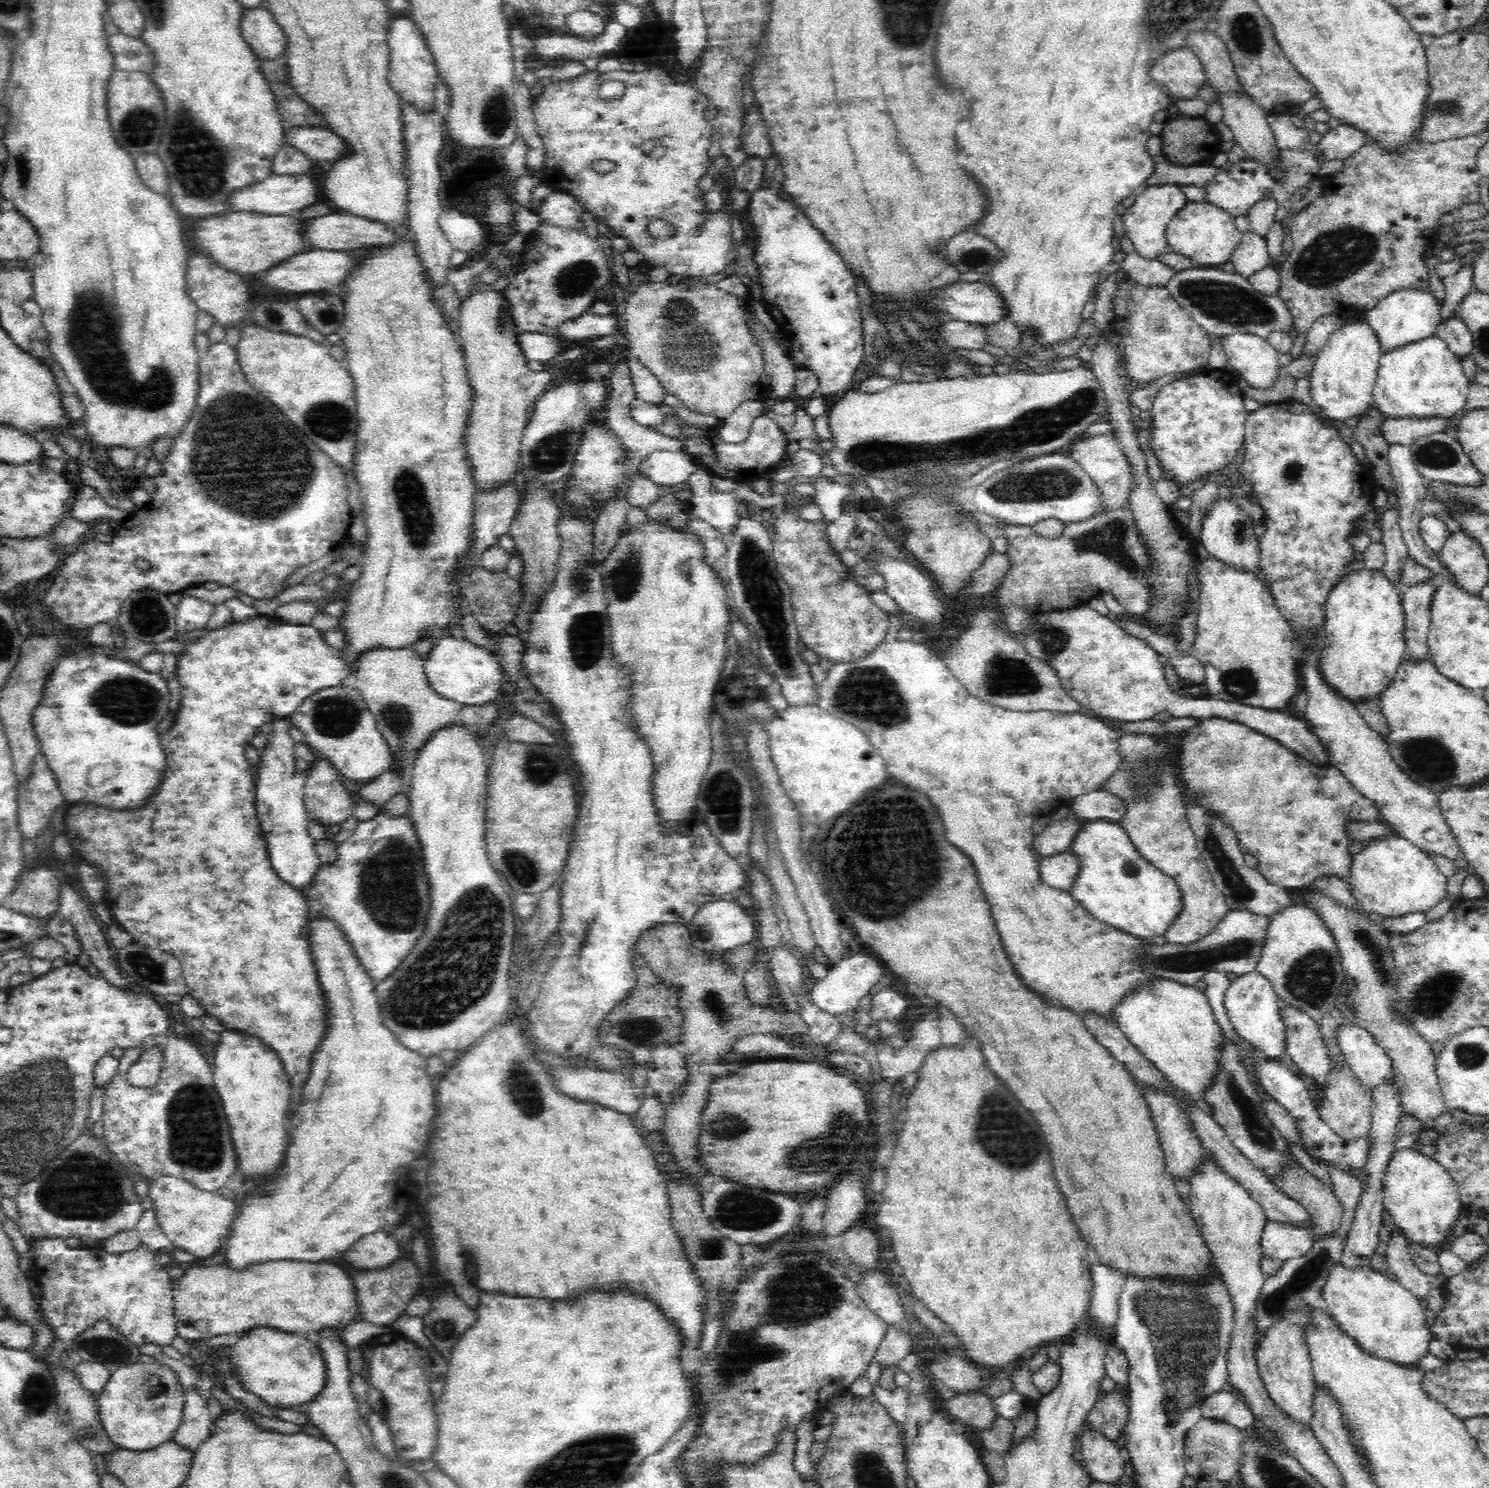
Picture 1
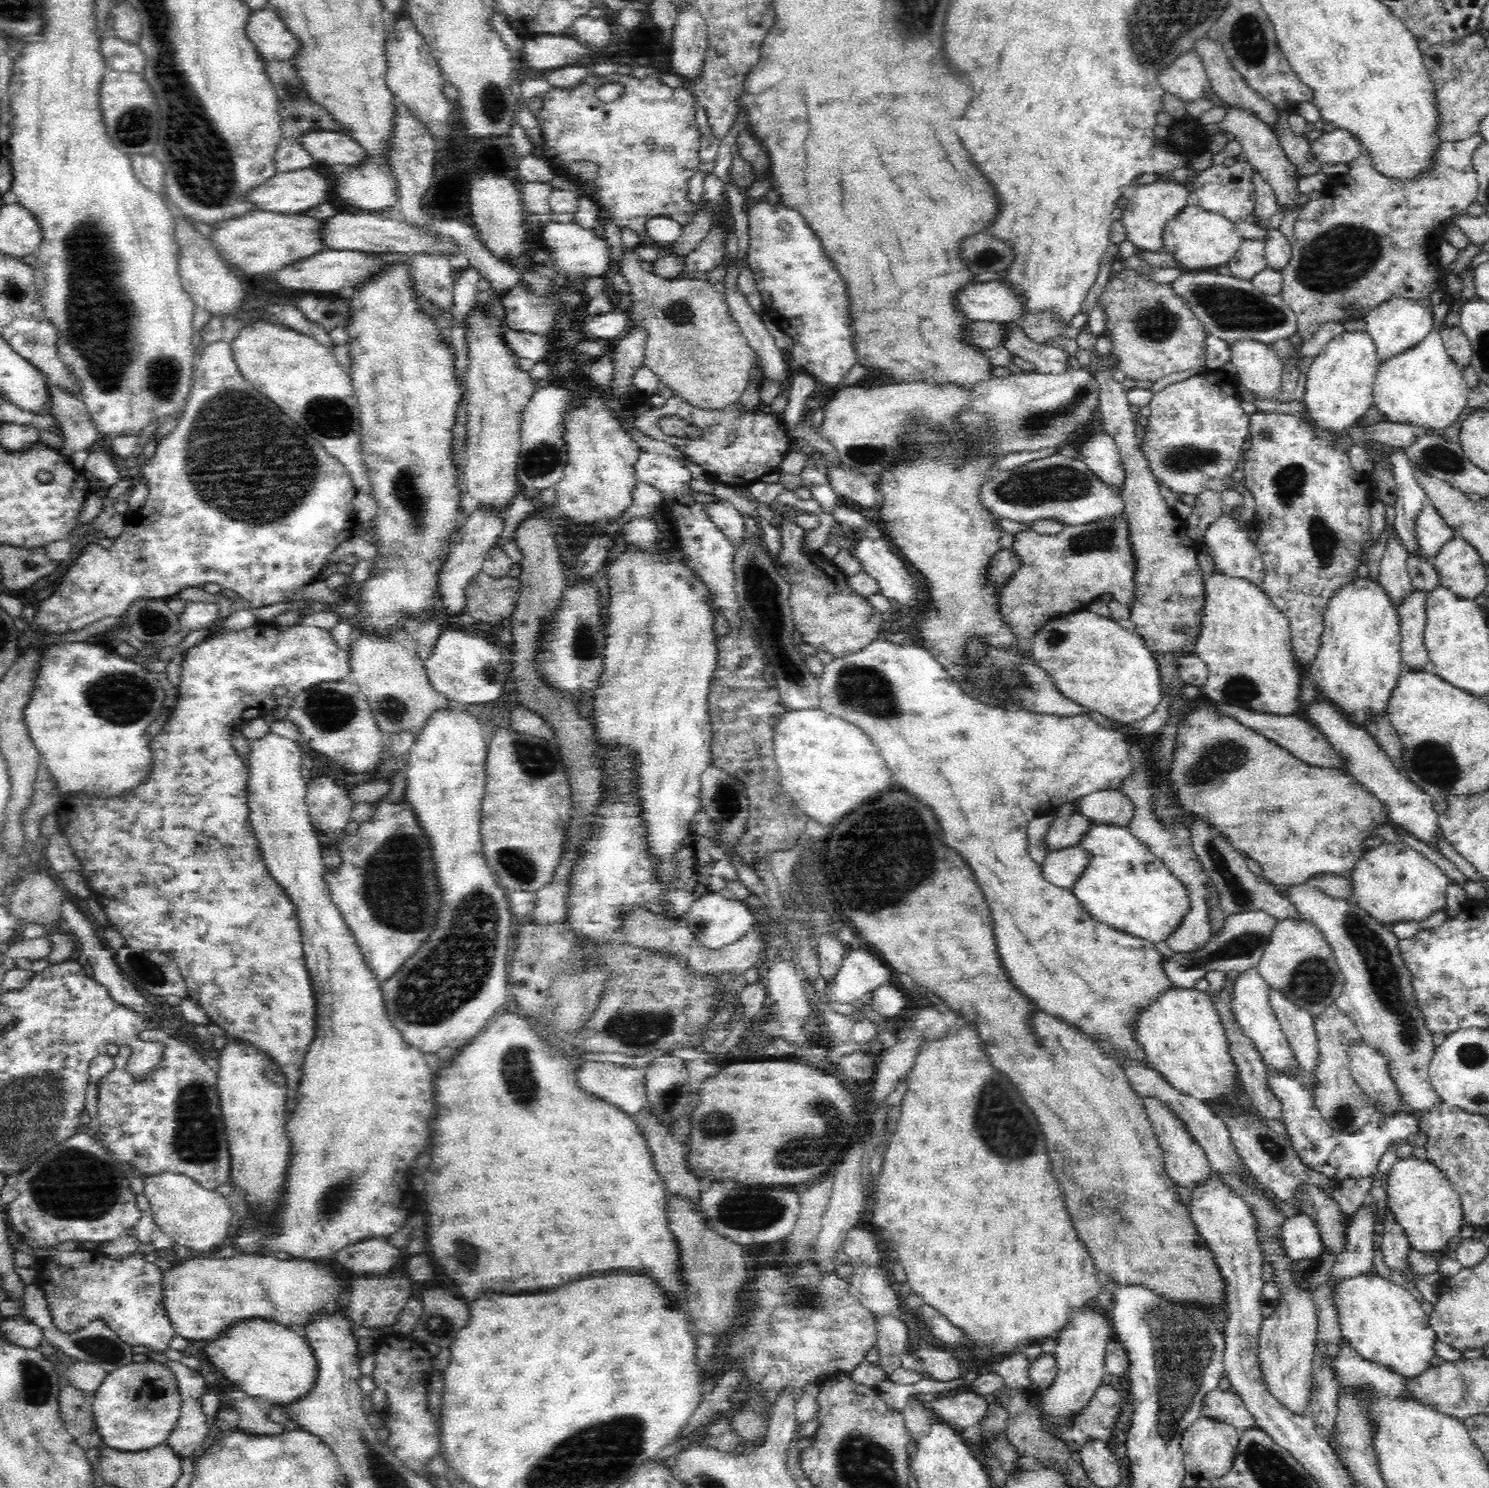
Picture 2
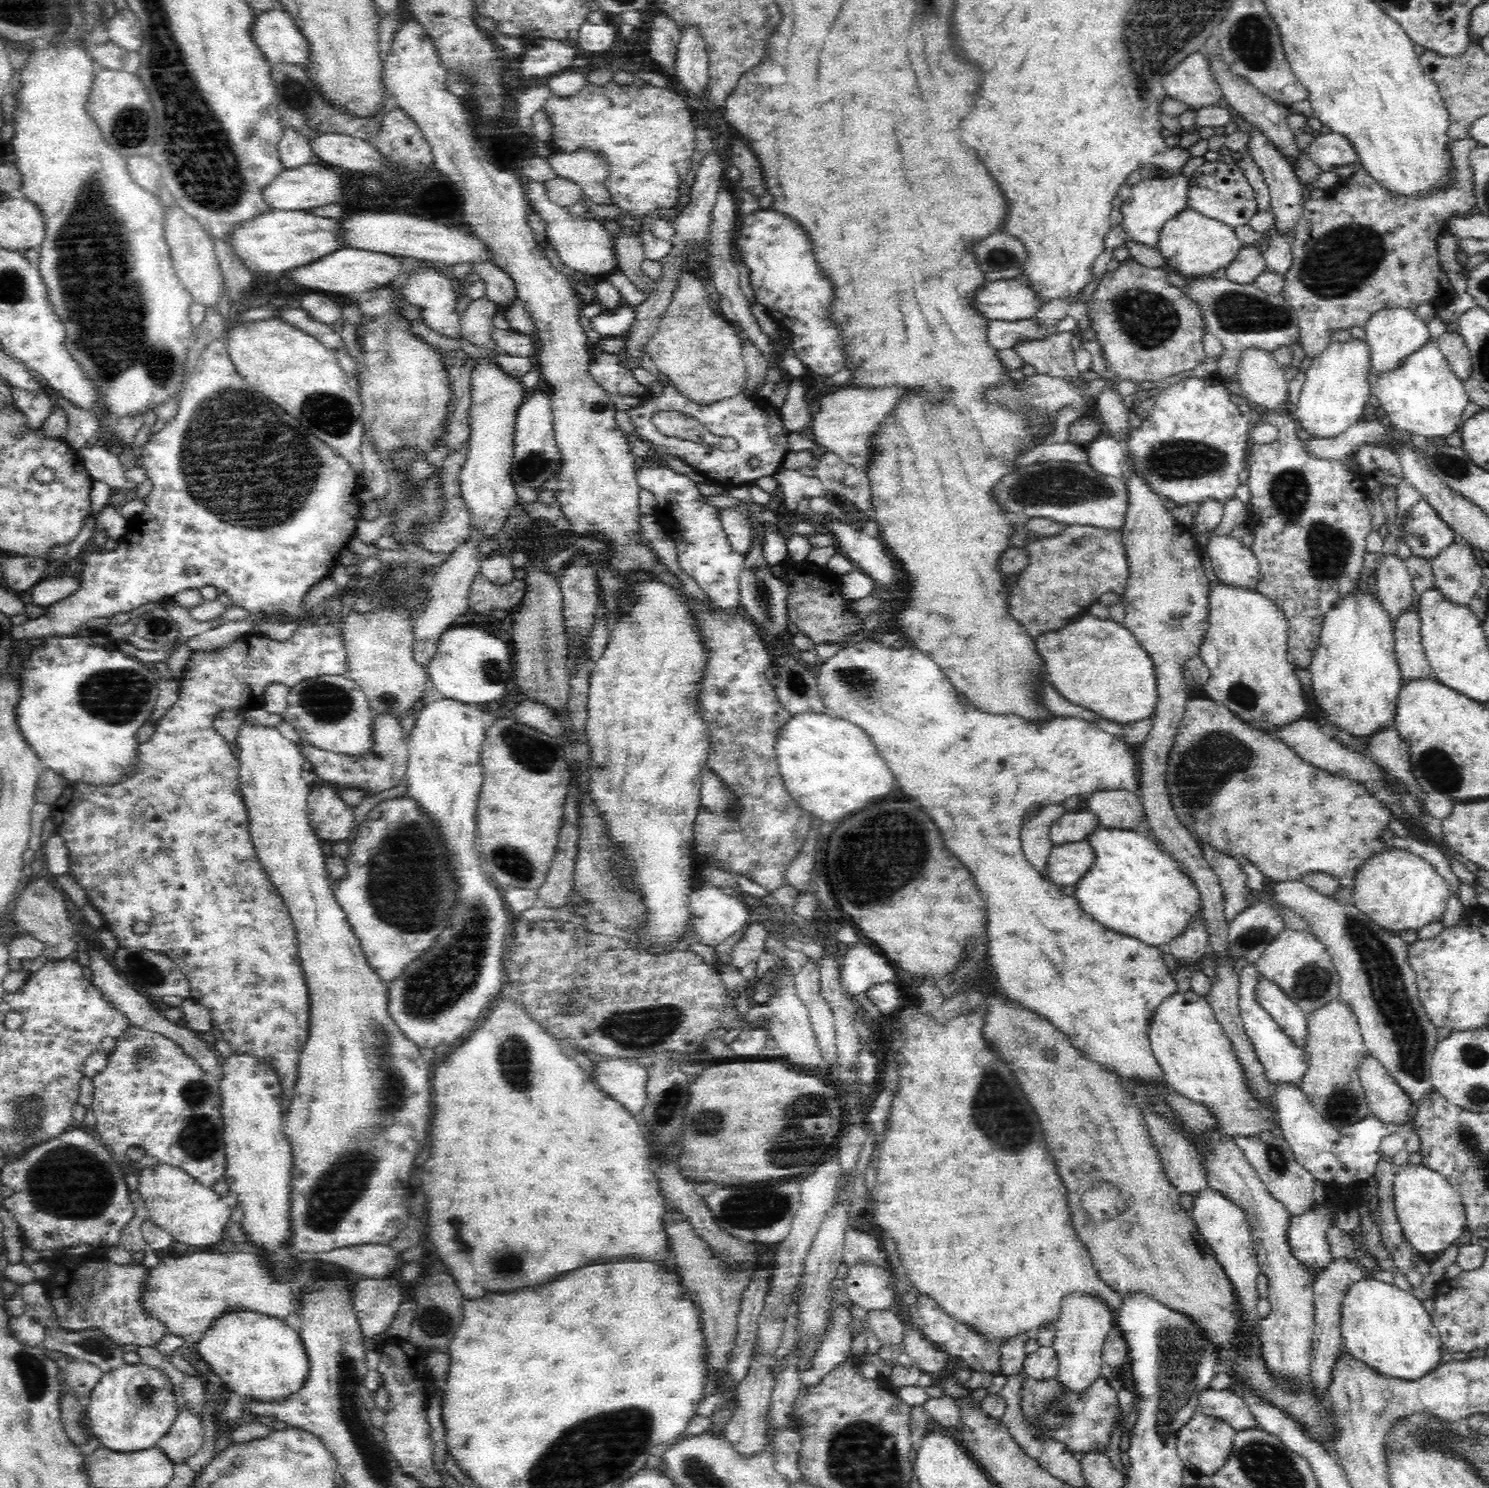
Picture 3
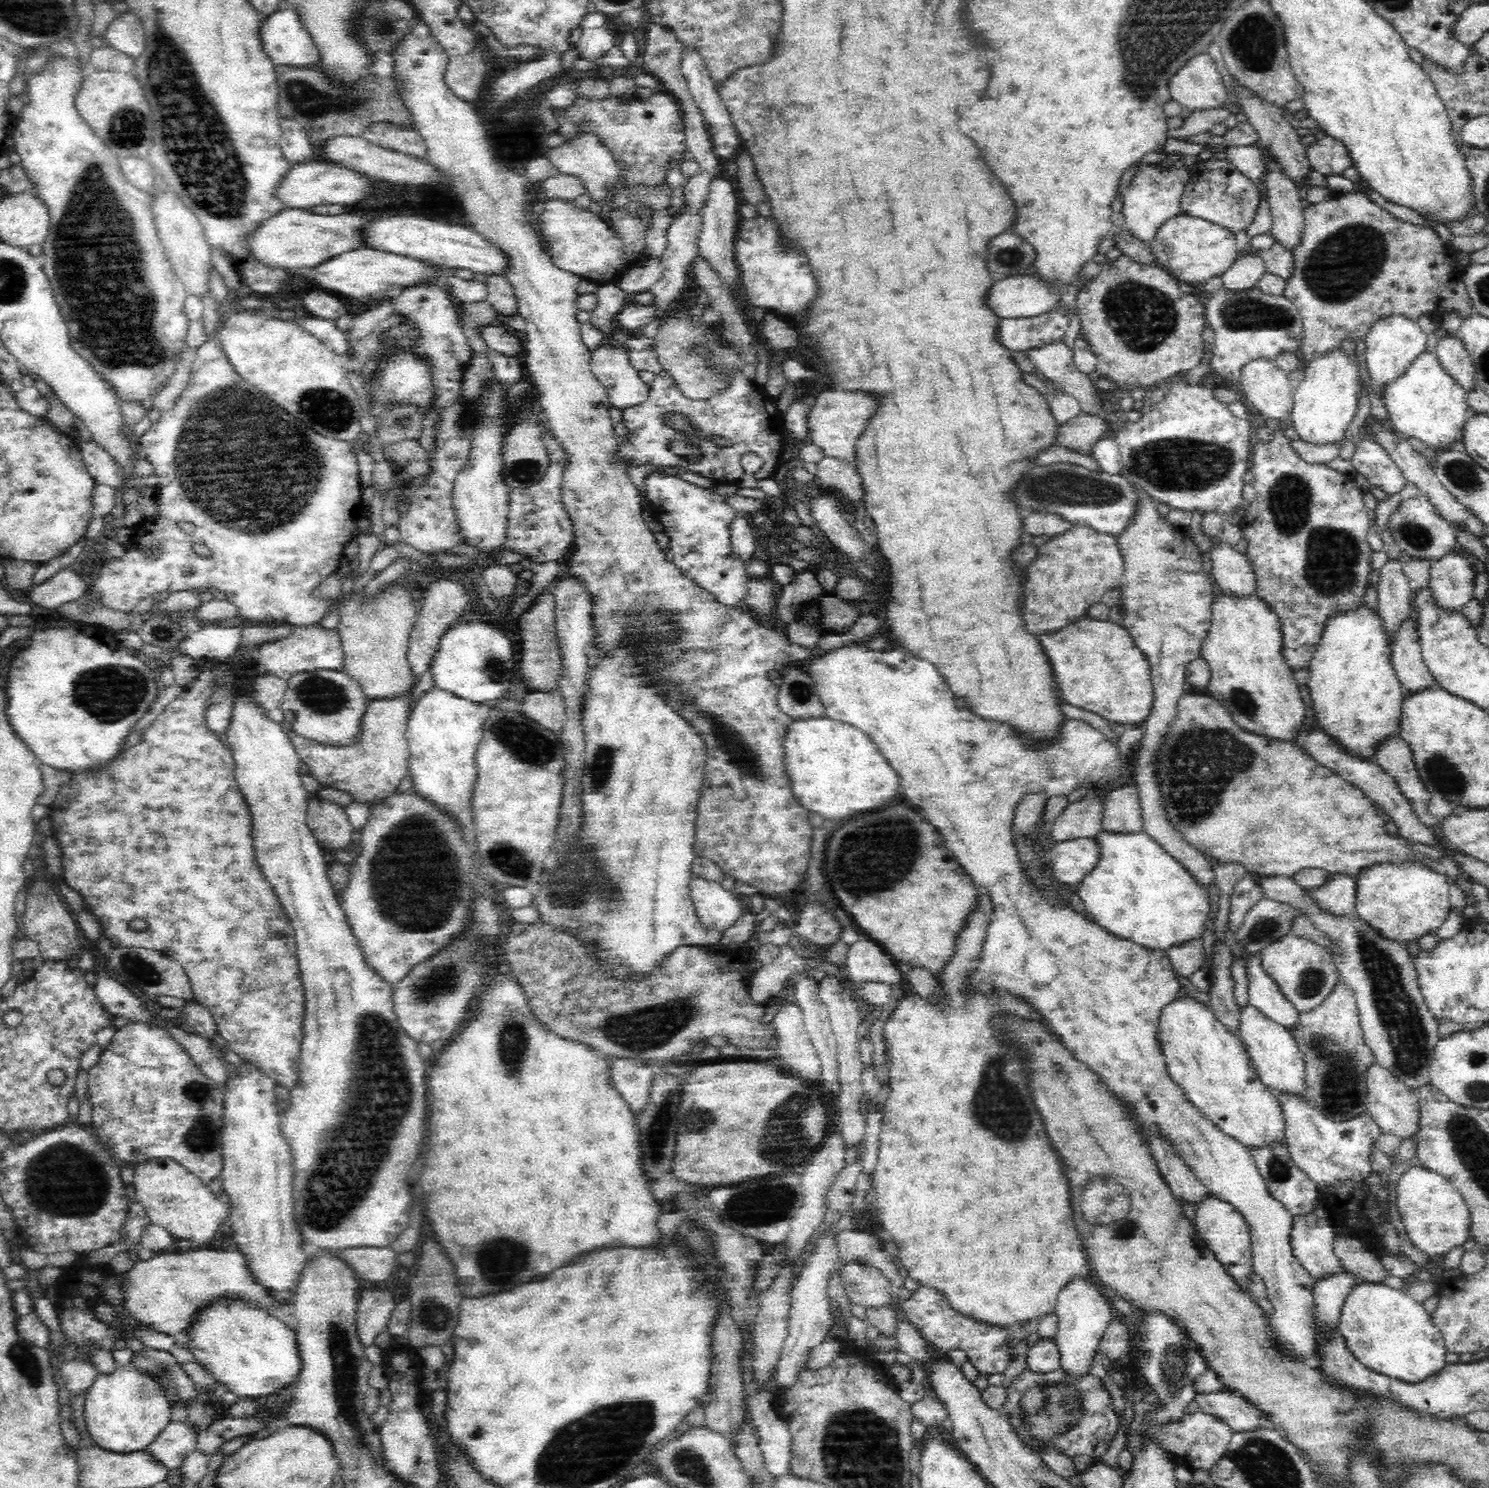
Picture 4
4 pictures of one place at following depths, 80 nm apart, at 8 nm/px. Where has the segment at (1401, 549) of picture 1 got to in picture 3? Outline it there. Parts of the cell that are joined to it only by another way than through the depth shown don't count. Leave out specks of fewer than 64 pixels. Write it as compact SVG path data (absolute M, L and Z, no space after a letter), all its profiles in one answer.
M1398 553L1385 554L1380 567L1375 570L1377 580L1377 599L1391 622L1416 602L1413 580Z

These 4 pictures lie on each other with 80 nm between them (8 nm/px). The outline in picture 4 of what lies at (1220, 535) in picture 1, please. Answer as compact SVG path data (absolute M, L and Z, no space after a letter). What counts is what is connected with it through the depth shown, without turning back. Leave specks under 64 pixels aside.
M1226 543L1216 544L1206 563L1225 597L1248 598L1255 594L1255 574L1244 553Z

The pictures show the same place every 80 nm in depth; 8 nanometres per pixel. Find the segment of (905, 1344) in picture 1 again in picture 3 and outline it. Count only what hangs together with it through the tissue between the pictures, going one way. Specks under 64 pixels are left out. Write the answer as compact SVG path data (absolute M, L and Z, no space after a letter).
M894 1309L870 1310L866 1325L882 1344L900 1344L906 1325L896 1316Z

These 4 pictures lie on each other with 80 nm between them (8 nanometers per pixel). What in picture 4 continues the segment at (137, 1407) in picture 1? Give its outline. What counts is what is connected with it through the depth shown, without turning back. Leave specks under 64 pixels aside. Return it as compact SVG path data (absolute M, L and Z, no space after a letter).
M118 1366L114 1372L99 1372L85 1392L84 1422L90 1438L101 1449L113 1453L134 1453L144 1450L161 1430L171 1422L169 1402L149 1374L128 1366Z

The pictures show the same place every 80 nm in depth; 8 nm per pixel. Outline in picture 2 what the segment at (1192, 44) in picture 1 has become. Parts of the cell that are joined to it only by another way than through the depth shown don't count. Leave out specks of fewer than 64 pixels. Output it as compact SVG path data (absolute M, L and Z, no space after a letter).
M1209 37L1202 38L1196 42L1194 49L1200 55L1206 74L1208 75L1210 83L1212 83L1213 91L1218 95L1220 100L1224 100L1229 106L1235 106L1240 110L1252 113L1260 122L1263 122L1268 129L1270 129L1275 135L1279 134L1278 126L1280 123L1280 110L1272 101L1268 98L1260 95L1258 91L1254 90L1244 80L1244 77L1232 66L1232 63L1228 60L1224 49L1221 45Z

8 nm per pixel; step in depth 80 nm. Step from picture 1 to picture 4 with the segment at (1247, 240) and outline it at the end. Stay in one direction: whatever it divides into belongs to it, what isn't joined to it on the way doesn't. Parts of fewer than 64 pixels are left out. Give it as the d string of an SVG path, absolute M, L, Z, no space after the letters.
M1240 254L1239 260L1222 274L1222 288L1232 295L1253 290L1265 272L1264 262L1260 256Z

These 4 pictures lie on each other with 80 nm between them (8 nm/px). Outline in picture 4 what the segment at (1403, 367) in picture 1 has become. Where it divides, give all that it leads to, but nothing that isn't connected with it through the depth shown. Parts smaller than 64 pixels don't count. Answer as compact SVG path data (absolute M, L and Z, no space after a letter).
M1426 350L1416 361L1384 390L1384 402L1389 414L1390 424L1396 432L1406 438L1418 438L1428 450L1437 454L1453 450L1454 444L1462 448L1464 426L1468 419L1468 395L1444 372L1438 363L1435 352Z

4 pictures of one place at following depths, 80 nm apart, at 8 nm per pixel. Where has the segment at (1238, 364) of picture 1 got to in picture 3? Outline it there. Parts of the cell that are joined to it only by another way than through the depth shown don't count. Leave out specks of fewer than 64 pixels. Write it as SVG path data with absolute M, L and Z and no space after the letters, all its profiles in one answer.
M1251 348L1245 351L1243 362L1238 365L1235 377L1242 394L1265 412L1287 414L1292 405L1288 403L1288 382L1272 353Z

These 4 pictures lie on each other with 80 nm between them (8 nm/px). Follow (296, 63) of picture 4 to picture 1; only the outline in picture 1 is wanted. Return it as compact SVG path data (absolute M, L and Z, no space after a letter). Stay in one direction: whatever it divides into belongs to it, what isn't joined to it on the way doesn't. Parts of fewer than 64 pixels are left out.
M260 6L247 9L242 22L242 35L254 53L263 61L282 60L288 48L288 37L271 12Z

